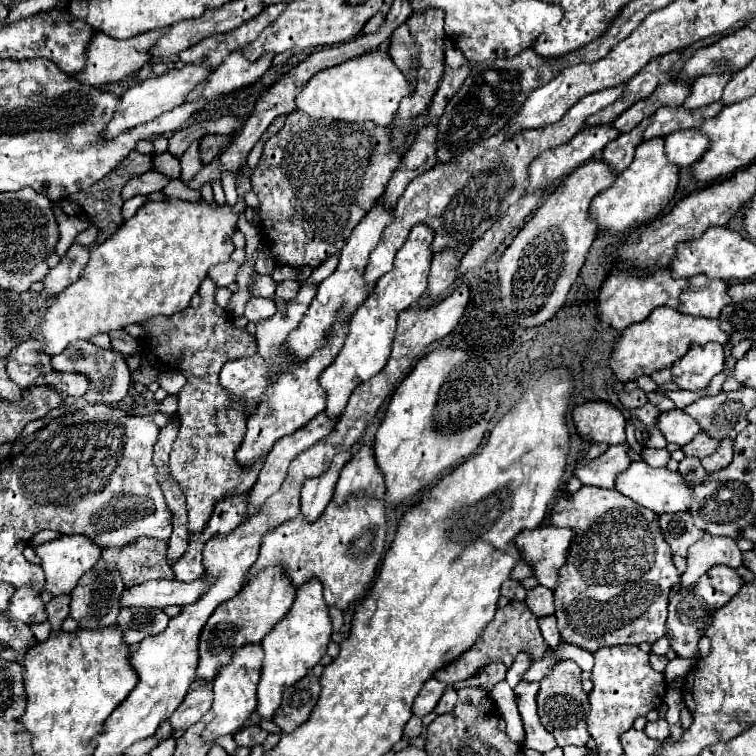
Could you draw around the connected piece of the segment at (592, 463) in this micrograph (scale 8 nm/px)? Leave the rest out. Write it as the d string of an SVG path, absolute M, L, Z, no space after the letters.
M612 445L606 453L596 459L582 459L576 463L574 475L582 481L582 485L594 485L602 489L614 489L614 479L620 471L630 465L628 445Z

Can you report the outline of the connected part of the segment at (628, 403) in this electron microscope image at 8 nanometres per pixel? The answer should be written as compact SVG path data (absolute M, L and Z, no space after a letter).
M630 381L624 385L624 389L618 393L618 399L620 403L626 407L626 409L636 409L636 407L642 407L646 405L646 393L638 387L636 381Z

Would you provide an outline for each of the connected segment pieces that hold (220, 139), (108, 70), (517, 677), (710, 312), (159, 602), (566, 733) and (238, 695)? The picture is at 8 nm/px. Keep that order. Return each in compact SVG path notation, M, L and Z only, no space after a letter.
M206 135L200 139L200 157L202 163L208 165L212 159L216 159L230 143L232 139L226 135Z
M154 29L154 31L148 31L148 33L142 33L142 35L136 35L136 37L130 37L126 41L122 39L112 39L104 33L96 33L88 51L86 51L86 69L78 75L74 75L80 83L84 85L104 85L104 83L114 83L114 81L120 81L122 77L138 71L140 67L144 67L152 55L150 55L150 49L154 47L156 39L166 33L166 29Z
M518 653L514 663L508 667L508 675L506 675L506 681L510 683L510 687L516 687L522 681L522 675L528 671L530 663L532 661L530 661L528 653Z
M696 275L688 279L688 287L680 295L680 313L696 315L696 317L718 317L720 309L730 303L728 283L720 279L708 279L704 275Z
M200 577L192 583L182 581L146 581L142 585L136 585L134 589L124 589L120 597L122 607L158 607L164 609L168 605L186 605L194 603L204 591L206 585L212 581L206 577Z
M574 661L556 663L552 673L540 681L538 715L540 715L540 723L554 735L558 747L586 745L586 741L590 739L588 729L586 729L588 709L590 709L588 695L580 687L580 667Z
M260 643L254 645L242 645L238 649L234 649L230 665L224 665L218 671L218 677L214 679L214 703L212 703L212 711L216 713L216 719L204 729L202 737L214 745L216 737L226 735L226 733L236 733L244 721L252 715L252 711L256 709L256 685L260 679L260 671L262 671L262 661L264 661L264 649Z

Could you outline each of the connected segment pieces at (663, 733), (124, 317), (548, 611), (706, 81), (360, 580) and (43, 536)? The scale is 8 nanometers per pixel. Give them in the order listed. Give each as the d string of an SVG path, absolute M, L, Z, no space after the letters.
M658 719L654 723L646 723L644 727L644 733L656 741L664 741L668 735L670 735L670 729L668 729L668 723L666 719Z
M240 169L236 173L236 189L238 189L238 203L234 207L216 205L208 201L182 201L176 197L166 197L164 201L144 203L138 213L128 219L114 237L106 239L100 247L90 251L90 261L80 273L80 279L66 287L56 299L56 303L48 309L42 321L42 335L46 339L44 351L48 355L58 355L66 349L68 343L78 339L90 339L98 333L110 333L122 329L130 323L144 323L146 319L164 315L172 317L178 311L184 311L190 305L192 295L198 291L200 283L208 275L208 269L218 263L226 263L234 251L232 235L238 231L238 217L246 209L244 195L252 189L250 177L244 175Z
M538 585L534 589L530 589L526 593L526 605L530 607L530 611L536 617L546 617L546 615L554 615L554 599L552 599L552 591Z
M698 77L698 81L694 81L694 85L692 85L690 97L684 101L684 107L698 109L698 107L704 107L704 105L718 101L722 97L724 85L730 79L732 77Z
M360 497L358 501L350 501L350 505L334 505L332 501L318 521L310 523L298 515L294 521L286 521L272 533L264 535L260 557L250 569L248 579L262 567L282 565L296 587L312 577L318 577L324 585L326 603L344 611L348 605L358 603L366 595L366 589L370 589L376 577L378 561L382 559L384 539L386 503L382 499Z
M42 530L39 531L36 535L34 535L34 537L29 542L29 545L33 548L36 548L45 542L58 538L59 536L60 534L57 531Z

